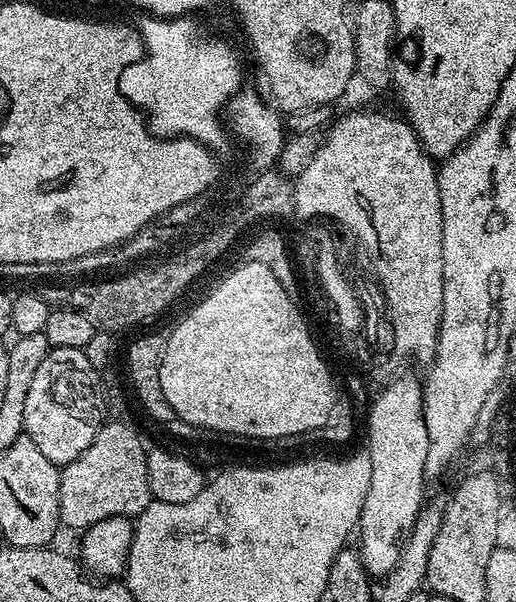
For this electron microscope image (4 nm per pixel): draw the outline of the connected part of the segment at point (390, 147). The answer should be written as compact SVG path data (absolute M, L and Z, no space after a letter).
M346 113L337 118L325 130L324 140L319 144L316 155L312 155L312 159L308 163L308 167L304 167L304 171L299 173L298 176L302 178L300 183L294 181L294 194L298 197L298 213L305 214L309 219L328 218L330 215L334 217L342 218L342 221L348 221L352 224L354 229L358 229L358 233L362 233L362 237L366 237L366 245L370 245L370 253L374 253L374 261L378 261L378 269L382 269L382 281L386 281L386 297L390 297L390 309L394 309L394 329L398 329L398 349L402 349L402 353L414 353L414 363L423 367L429 366L434 360L434 352L438 346L438 332L440 331L440 323L442 322L442 304L444 303L444 279L442 278L442 208L440 207L440 191L438 190L438 169L436 168L435 160L430 156L429 153L423 149L418 137L414 134L414 128L411 127L410 122L403 119L401 116L389 117L386 113Z

